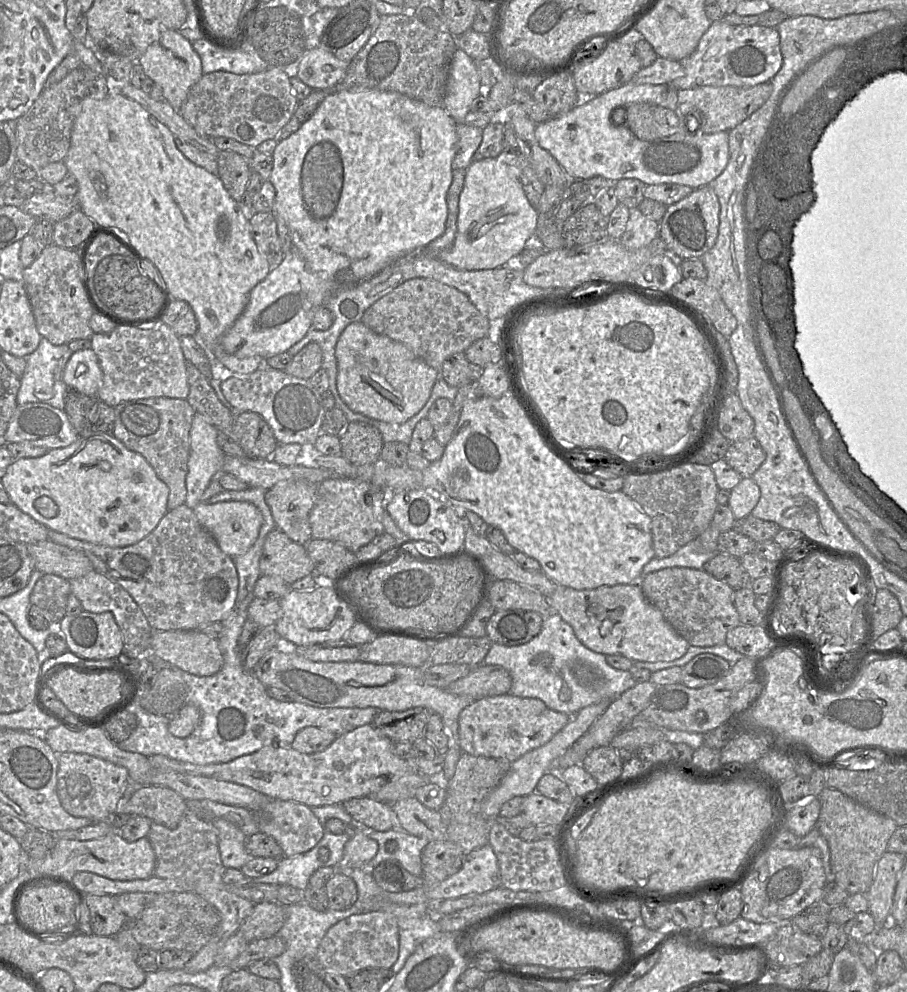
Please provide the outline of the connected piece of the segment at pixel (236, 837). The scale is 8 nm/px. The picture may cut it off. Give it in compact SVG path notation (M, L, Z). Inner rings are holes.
M217 818L212 821L217 831L218 847L226 868L241 869L253 857L245 847L246 834L231 822Z

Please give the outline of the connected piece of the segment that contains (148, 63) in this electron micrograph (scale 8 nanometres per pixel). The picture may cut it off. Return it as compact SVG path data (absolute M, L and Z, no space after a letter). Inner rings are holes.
M176 30L162 32L160 38L146 49L137 62L142 66L146 76L162 88L165 100L175 110L182 107L189 90L203 75L198 53L193 49L192 43Z

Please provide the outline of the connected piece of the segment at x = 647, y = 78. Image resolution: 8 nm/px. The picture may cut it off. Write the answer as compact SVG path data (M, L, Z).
M658 57L649 67L641 68L630 80L629 85L668 85L684 75L679 61Z

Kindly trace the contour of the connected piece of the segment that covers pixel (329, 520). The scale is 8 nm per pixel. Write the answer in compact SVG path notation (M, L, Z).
M330 478L317 485L309 521L314 539L337 542L356 553L384 533L383 488L353 478Z

